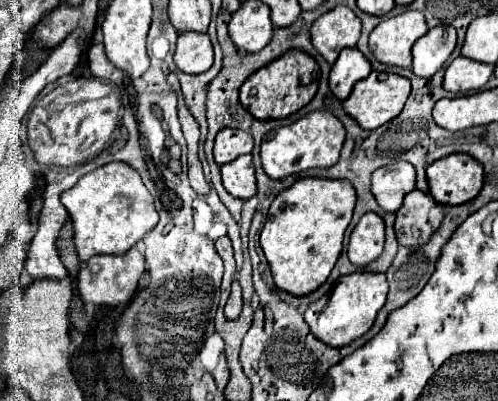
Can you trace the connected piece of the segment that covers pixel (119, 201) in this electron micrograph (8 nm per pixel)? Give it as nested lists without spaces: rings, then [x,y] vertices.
[[[123,162],[105,164],[85,174],[73,188],[61,194],[61,202],[71,216],[81,262],[87,262],[95,254],[125,254],[159,222],[153,196],[141,182],[139,172]]]

